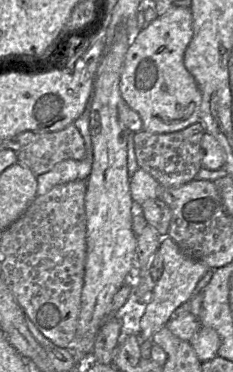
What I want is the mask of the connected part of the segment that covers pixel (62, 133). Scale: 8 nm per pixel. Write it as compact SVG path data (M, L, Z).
M71 123L54 132L35 132L34 140L17 151L17 162L28 167L36 176L48 172L55 164L65 159L81 160L86 154L85 143L79 130Z

